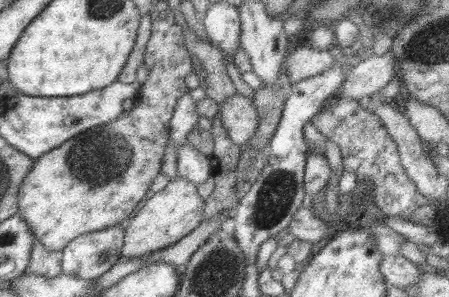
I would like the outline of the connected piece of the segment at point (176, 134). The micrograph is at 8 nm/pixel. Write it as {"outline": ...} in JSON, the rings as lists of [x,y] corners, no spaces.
{"outline":[[[186,92],[180,98],[180,104],[172,120],[171,138],[177,153],[189,142],[190,134],[200,125],[200,116],[199,102],[190,92]]]}

